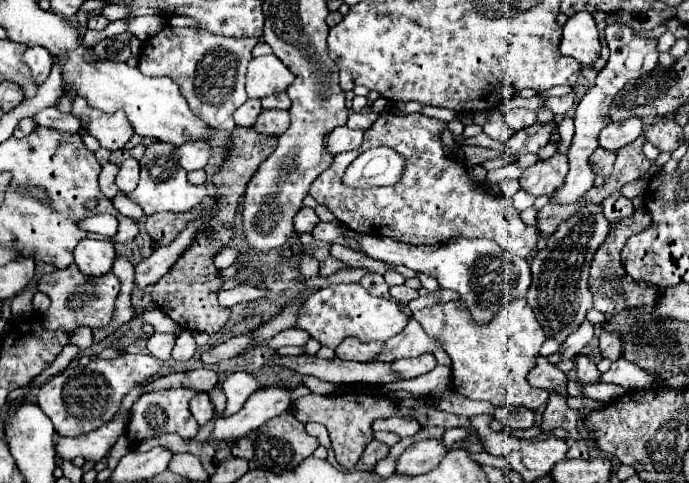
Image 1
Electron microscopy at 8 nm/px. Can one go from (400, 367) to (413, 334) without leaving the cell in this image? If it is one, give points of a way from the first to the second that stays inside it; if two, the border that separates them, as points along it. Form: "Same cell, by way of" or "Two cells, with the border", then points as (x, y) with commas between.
Two cells, with the border (392, 363), (396, 362), (398, 359), (412, 358), (424, 353), (432, 353), (432, 355), (434, 355), (434, 357), (436, 358), (437, 364)

